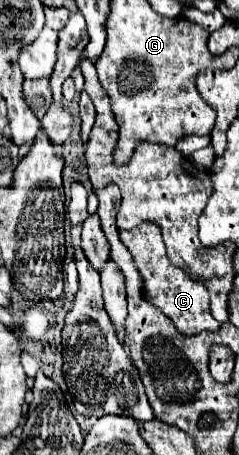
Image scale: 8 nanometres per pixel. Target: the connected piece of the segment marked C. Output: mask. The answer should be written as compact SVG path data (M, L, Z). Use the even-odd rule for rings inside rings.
M142 223L136 229L120 231L122 243L134 257L136 267L144 279L144 291L152 305L156 305L182 335L198 335L200 331L218 331L220 323L210 315L208 307L208 289L200 281L192 281L180 267L172 265L166 257L166 247L160 235L160 227L154 223Z

